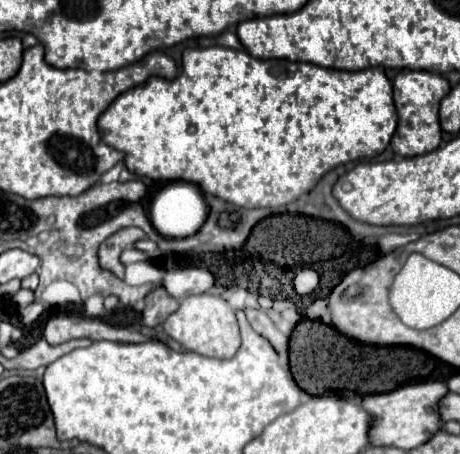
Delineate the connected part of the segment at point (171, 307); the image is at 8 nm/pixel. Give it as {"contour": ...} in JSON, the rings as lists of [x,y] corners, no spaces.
{"contour":[[[153,288],[147,296],[145,296],[145,310],[143,310],[143,326],[149,328],[157,328],[165,322],[165,318],[169,314],[173,314],[179,308],[179,302],[173,300],[163,288]]]}

